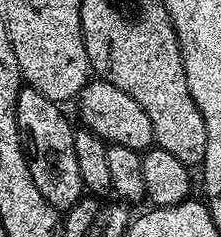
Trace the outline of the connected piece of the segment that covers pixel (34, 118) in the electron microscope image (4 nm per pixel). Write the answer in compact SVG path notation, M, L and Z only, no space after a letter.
M23 86L18 94L16 121L28 169L32 172L32 181L36 181L36 189L44 193L47 201L59 209L76 205L76 201L84 194L80 165L76 165L76 149L72 146L75 128L70 127L62 111L65 110L59 104L48 101L44 93L36 93L36 89L31 87Z

